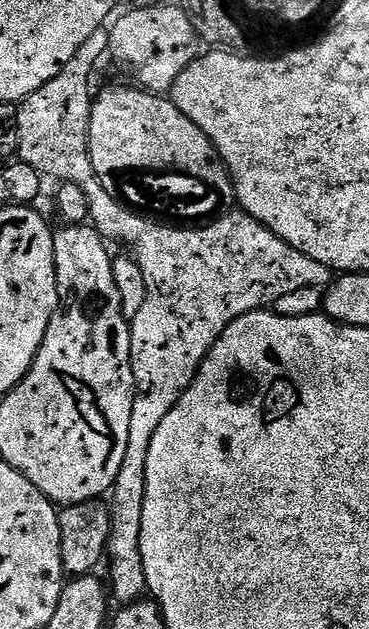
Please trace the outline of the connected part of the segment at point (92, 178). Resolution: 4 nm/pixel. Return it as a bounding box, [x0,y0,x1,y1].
[17,26,333,605]

